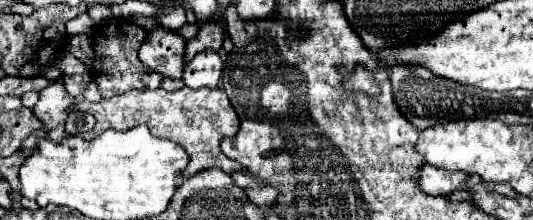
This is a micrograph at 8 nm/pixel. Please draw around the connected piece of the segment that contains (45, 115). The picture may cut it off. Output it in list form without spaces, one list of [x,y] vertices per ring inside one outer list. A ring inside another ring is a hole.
[[[57,79],[39,93],[39,101],[33,107],[33,113],[45,123],[45,131],[59,133],[57,141],[61,141],[65,137],[65,119],[69,111],[75,109],[75,103],[75,97],[65,91],[63,79]]]

